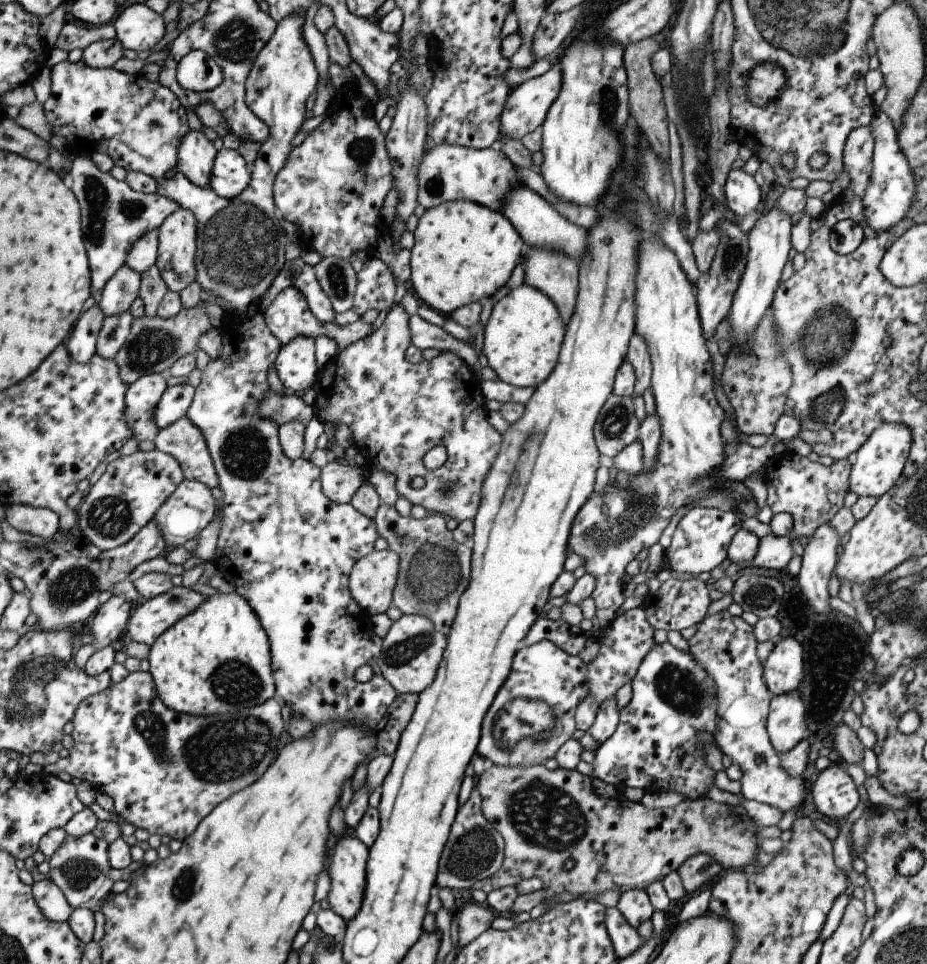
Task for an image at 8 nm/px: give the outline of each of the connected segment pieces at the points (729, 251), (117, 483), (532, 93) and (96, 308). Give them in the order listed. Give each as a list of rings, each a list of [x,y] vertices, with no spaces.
[[[719,219],[714,226],[719,231],[720,239],[716,254],[713,256],[710,268],[702,273],[694,284],[702,332],[706,340],[714,339],[716,326],[729,314],[734,293],[737,291],[746,266],[749,246],[747,234],[740,229],[736,222]]]
[[[161,450],[138,451],[118,457],[86,491],[76,509],[77,529],[100,550],[117,549],[155,518],[157,510],[184,479],[180,463]]]
[[[557,62],[555,65],[552,65],[551,69],[544,75],[513,87],[513,91],[508,95],[503,111],[499,116],[501,136],[522,141],[526,134],[540,128],[547,117],[548,109],[551,107],[554,99],[558,96],[561,82],[561,66]]]
[[[94,303],[94,306],[78,318],[70,336],[65,341],[67,351],[74,362],[85,363],[95,355],[97,338],[104,319],[105,314],[98,303]]]

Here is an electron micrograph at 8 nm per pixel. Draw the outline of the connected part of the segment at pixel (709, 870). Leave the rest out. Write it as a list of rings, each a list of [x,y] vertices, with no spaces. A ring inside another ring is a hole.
[[[705,854],[694,855],[677,868],[677,873],[687,892],[695,891],[706,885],[714,876],[721,875],[723,868],[711,856]]]

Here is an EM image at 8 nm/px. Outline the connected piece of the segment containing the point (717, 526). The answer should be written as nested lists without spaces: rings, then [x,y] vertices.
[[[710,507],[692,508],[676,524],[671,544],[663,550],[668,568],[686,576],[710,572],[727,558],[728,547],[735,534],[741,529],[741,521],[734,511],[722,512]]]

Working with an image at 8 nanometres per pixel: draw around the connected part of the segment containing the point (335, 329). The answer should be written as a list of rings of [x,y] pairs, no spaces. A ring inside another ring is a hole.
[[[294,287],[285,288],[276,298],[270,303],[264,314],[266,324],[271,330],[271,333],[283,344],[293,340],[297,336],[314,337],[327,336],[333,338],[340,348],[348,348],[351,344],[357,343],[360,339],[368,337],[371,326],[362,322],[362,319],[349,325],[339,325],[338,323],[323,323],[320,322],[307,303],[306,297],[302,291]]]

